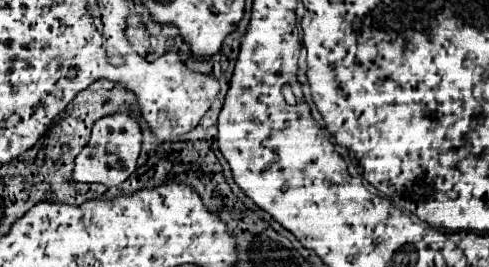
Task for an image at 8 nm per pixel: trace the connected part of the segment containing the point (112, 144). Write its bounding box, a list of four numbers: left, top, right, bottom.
[71,108,141,186]

